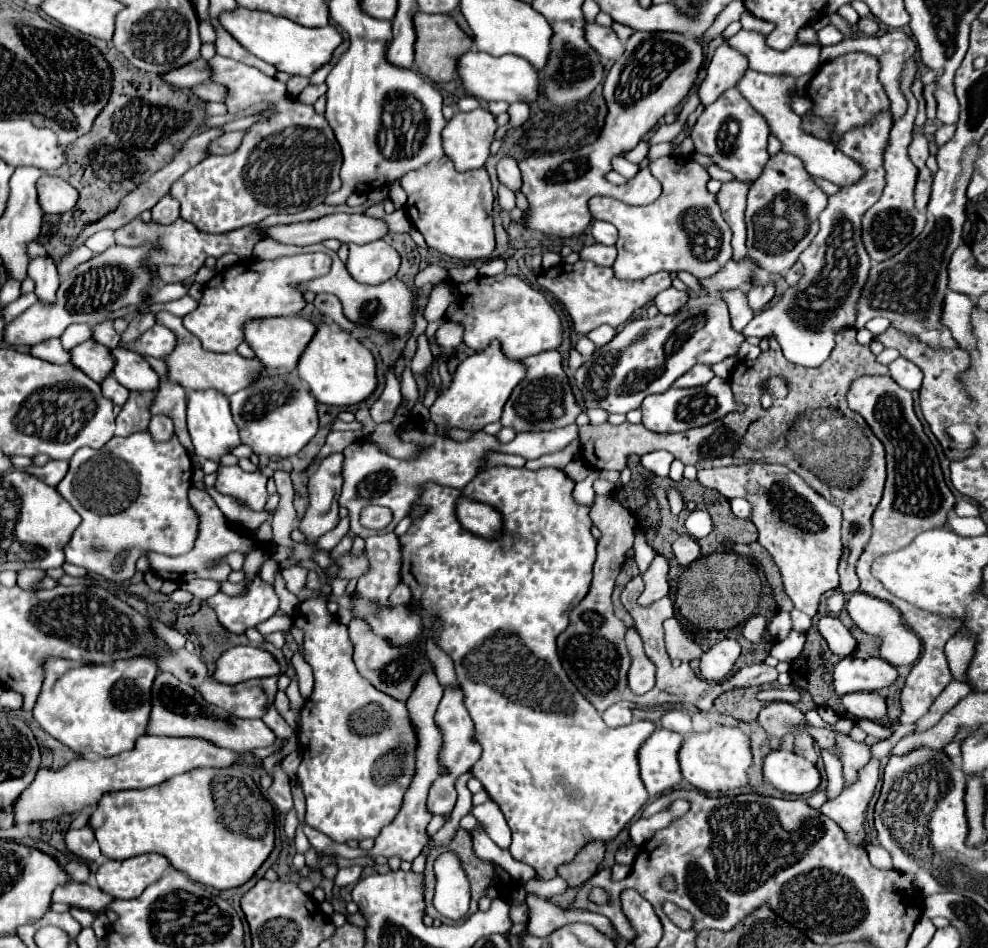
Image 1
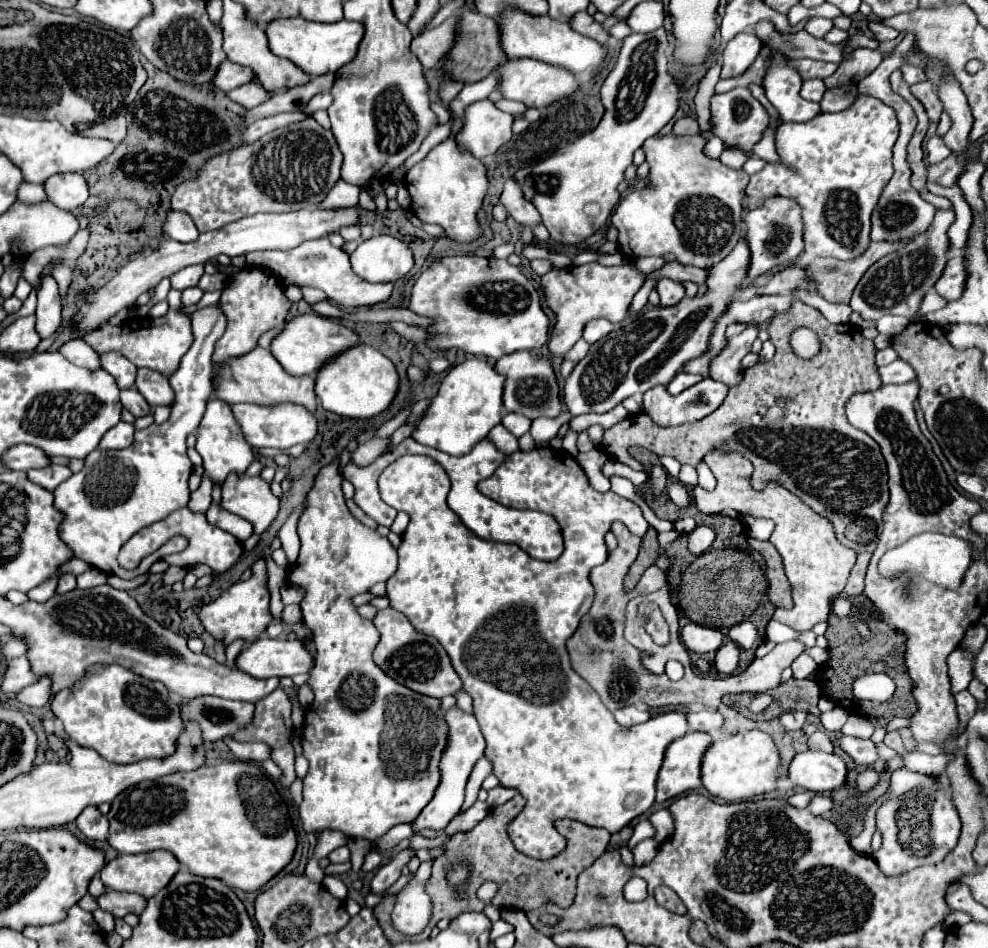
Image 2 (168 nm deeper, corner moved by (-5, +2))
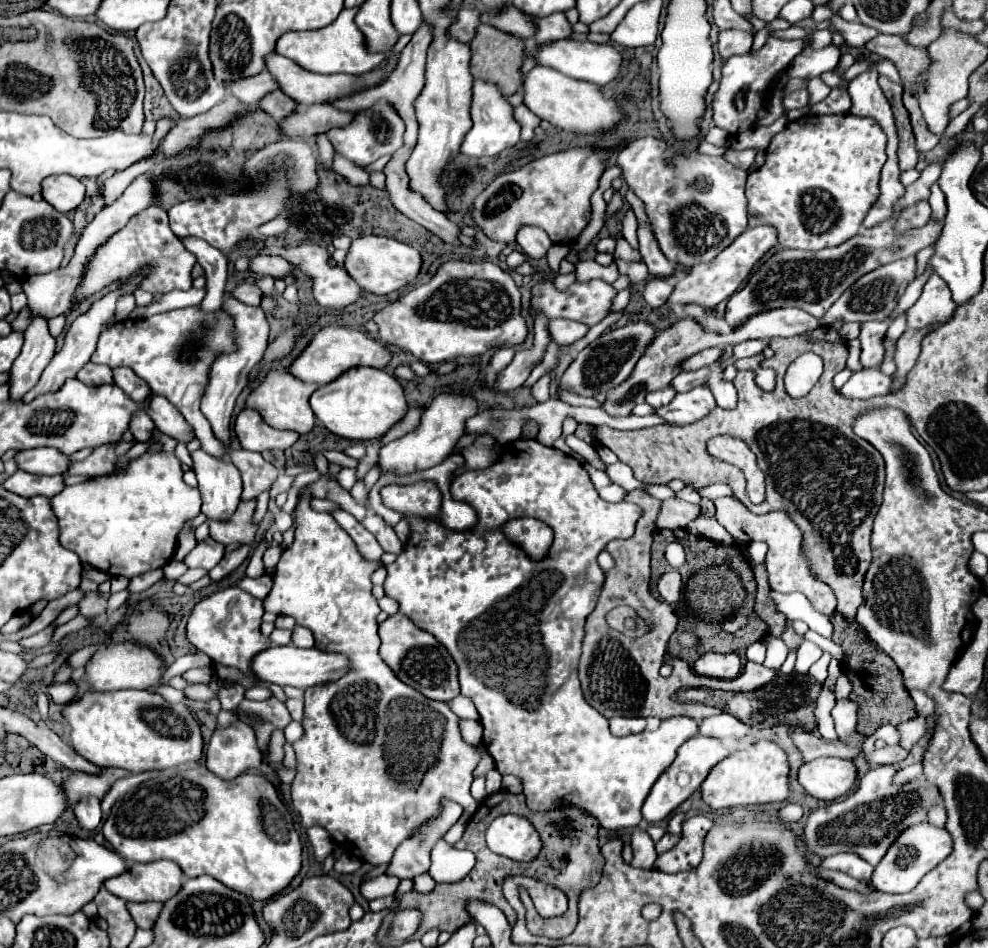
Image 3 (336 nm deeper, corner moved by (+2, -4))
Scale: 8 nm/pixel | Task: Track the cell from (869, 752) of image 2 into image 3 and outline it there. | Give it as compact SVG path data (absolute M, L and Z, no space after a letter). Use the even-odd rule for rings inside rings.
M884 747L884 749L876 749L868 763L870 765L896 765L896 763L902 763L906 757L908 757L908 749L904 747Z

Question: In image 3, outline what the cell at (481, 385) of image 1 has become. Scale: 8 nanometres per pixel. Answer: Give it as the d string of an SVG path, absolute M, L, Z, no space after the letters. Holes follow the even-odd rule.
M464 391L434 397L430 407L424 409L424 413L422 413L422 423L412 433L400 437L380 449L380 455L376 461L380 473L408 475L408 473L424 471L424 469L430 469L430 467L442 463L452 453L458 439L466 433L464 423L472 415L476 415L476 401Z

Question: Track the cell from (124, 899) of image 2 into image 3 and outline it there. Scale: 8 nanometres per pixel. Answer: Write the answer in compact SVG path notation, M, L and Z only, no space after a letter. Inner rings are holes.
M128 903L128 911L140 929L152 929L164 903Z

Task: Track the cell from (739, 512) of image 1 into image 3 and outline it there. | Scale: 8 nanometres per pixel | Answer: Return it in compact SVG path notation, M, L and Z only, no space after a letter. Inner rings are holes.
M750 543L748 553L750 553L750 559L754 559L754 563L760 565L760 563L764 563L768 547L766 547L766 543Z

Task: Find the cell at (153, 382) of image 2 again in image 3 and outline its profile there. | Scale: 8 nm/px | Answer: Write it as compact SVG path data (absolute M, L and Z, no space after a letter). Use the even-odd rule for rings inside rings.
M158 395L148 397L144 411L152 417L152 421L156 423L156 429L160 433L164 433L176 441L182 441L182 443L188 443L194 439L192 427L178 413L178 409L174 409L174 405L170 405L170 401L166 401L164 397L158 397Z

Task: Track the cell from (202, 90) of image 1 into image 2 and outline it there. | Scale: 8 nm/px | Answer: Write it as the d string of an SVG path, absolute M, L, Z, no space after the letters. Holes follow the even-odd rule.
M245 83L245 85L239 85L231 91L227 91L227 97L231 101L243 105L245 109L249 109L249 107L255 107L257 103L263 103L269 97L269 91L257 83Z

